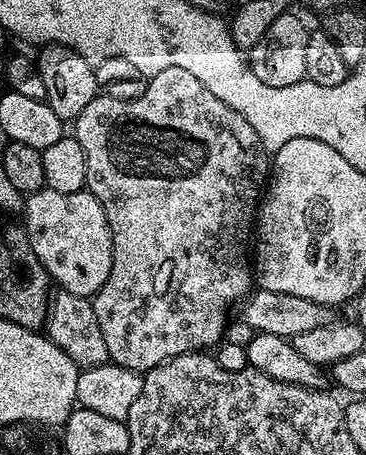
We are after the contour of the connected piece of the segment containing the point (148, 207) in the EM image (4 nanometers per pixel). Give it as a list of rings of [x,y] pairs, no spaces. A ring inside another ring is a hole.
[[[166,68],[166,72],[158,72],[148,78],[148,87],[142,96],[134,100],[114,100],[98,96],[82,108],[82,112],[74,123],[74,137],[82,144],[82,152],[86,152],[86,189],[102,204],[102,212],[106,212],[106,220],[110,224],[112,237],[112,263],[110,276],[106,276],[106,284],[90,301],[94,308],[94,316],[98,316],[98,325],[102,327],[102,337],[106,339],[106,352],[110,361],[116,366],[147,372],[155,366],[166,364],[183,354],[195,354],[215,347],[224,337],[225,326],[230,321],[228,309],[248,297],[254,286],[254,262],[250,257],[250,243],[254,238],[254,223],[258,213],[258,203],[262,191],[270,178],[270,158],[264,149],[262,140],[258,140],[258,132],[246,124],[246,120],[230,104],[222,104],[206,84],[186,72],[183,68]]]

